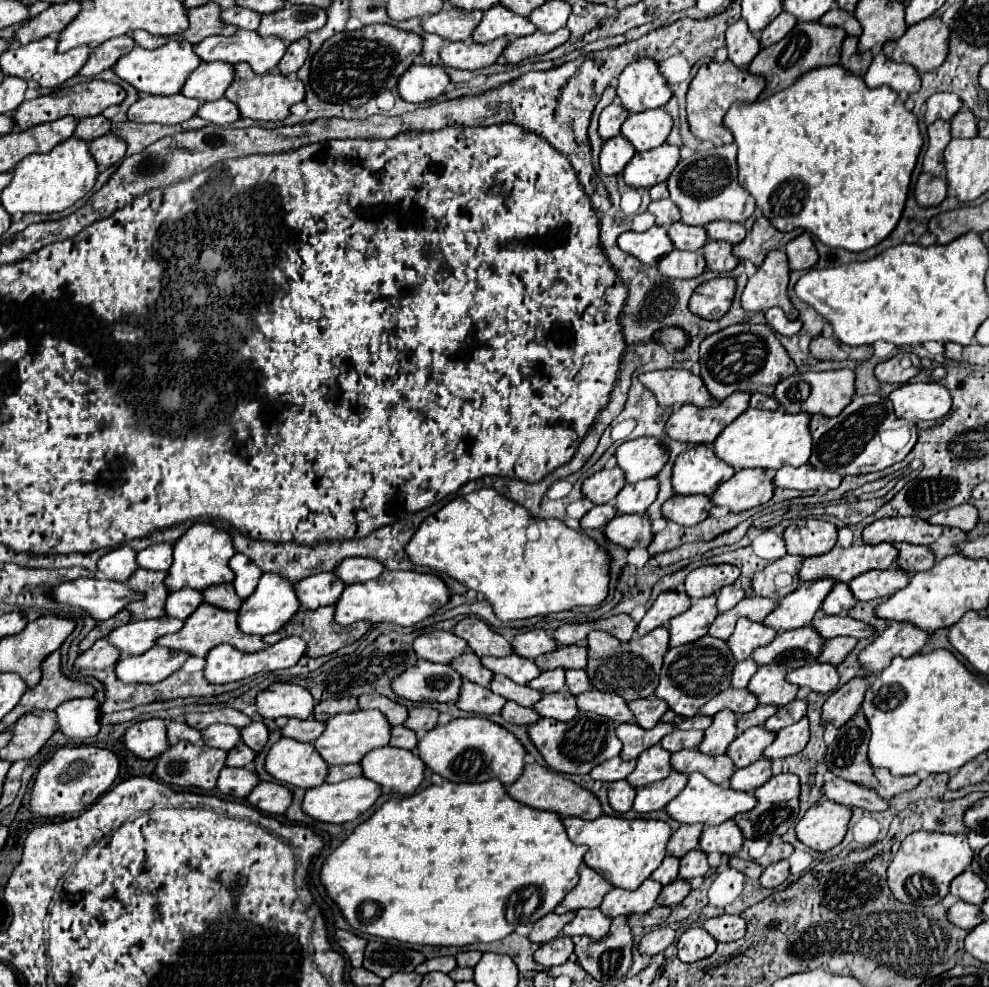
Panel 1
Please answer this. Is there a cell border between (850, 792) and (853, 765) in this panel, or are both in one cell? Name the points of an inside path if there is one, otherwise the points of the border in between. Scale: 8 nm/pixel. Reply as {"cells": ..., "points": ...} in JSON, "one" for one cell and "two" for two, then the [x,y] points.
{"cells":"two","points":[[836,777],[841,777],[846,781],[851,781],[852,783],[856,783],[856,785],[861,785],[862,787],[875,789]]}

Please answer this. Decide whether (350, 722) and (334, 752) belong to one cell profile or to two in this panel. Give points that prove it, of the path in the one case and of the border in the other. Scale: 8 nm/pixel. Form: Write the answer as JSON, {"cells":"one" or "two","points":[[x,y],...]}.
{"cells":"one","points":[[347,744]]}

